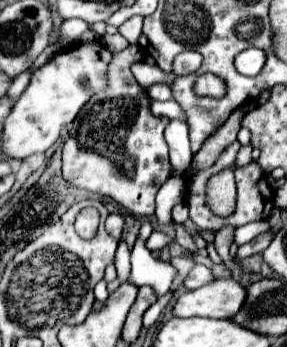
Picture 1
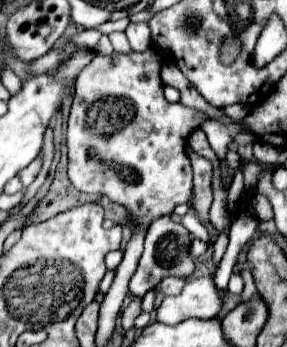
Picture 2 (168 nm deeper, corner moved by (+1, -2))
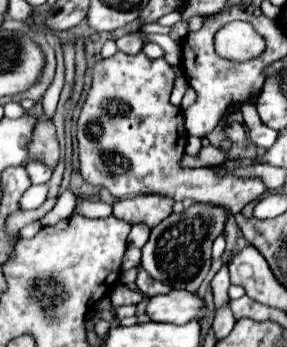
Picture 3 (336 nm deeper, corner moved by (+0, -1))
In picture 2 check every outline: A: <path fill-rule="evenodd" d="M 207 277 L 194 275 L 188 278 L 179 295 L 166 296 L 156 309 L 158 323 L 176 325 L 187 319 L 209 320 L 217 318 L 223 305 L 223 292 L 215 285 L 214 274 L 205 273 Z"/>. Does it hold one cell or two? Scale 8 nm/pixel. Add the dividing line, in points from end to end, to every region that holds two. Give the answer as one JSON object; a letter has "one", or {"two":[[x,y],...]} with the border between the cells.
{"A":"one"}

